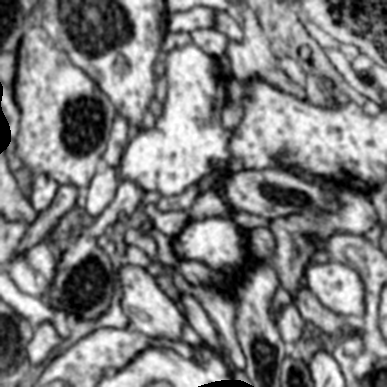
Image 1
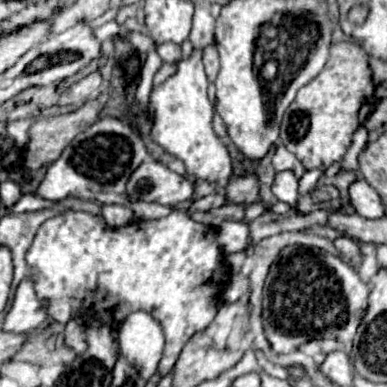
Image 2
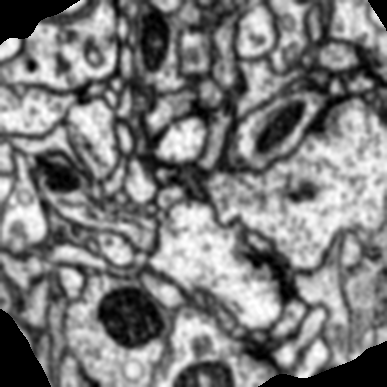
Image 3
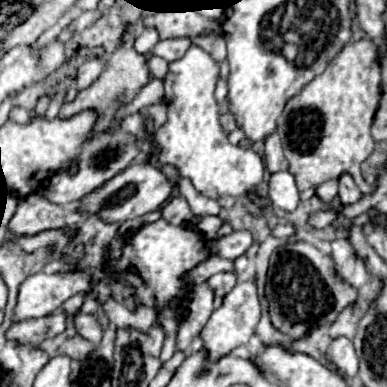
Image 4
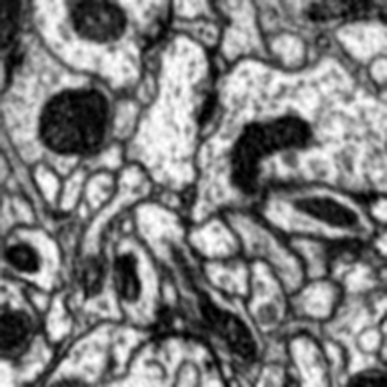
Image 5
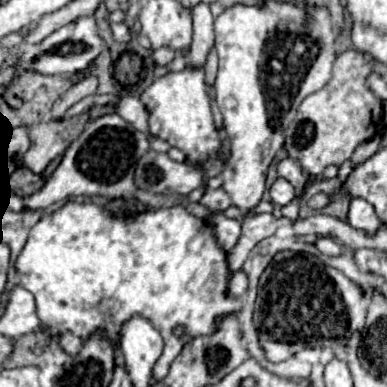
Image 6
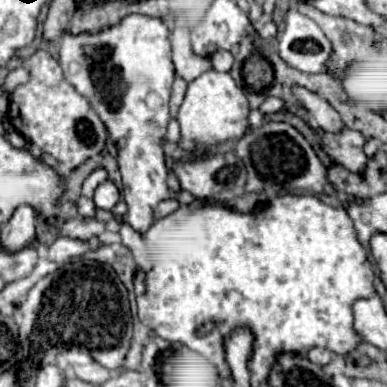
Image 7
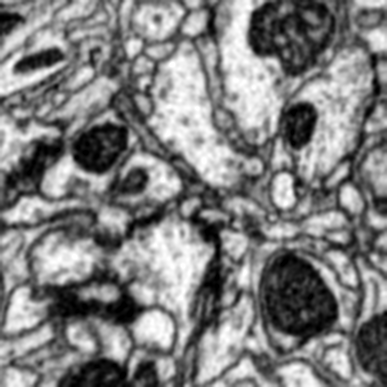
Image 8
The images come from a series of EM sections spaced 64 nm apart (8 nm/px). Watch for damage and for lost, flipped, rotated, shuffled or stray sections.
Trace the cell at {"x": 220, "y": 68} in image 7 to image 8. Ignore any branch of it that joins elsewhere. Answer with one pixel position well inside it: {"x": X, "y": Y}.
{"x": 156, "y": 52}

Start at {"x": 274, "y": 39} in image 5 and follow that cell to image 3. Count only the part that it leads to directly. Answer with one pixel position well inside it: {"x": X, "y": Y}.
{"x": 351, "y": 250}

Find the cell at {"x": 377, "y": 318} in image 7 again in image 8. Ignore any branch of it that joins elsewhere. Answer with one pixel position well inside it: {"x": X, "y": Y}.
{"x": 24, "y": 314}

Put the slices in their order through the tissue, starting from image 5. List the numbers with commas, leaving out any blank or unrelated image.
5, 3, 1, 4, 8, 2, 6, 7

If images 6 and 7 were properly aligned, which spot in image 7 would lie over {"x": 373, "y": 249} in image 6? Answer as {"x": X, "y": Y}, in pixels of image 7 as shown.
{"x": 12, "y": 251}

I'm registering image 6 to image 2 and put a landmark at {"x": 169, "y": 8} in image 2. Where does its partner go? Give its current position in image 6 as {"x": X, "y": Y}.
{"x": 166, "y": 10}

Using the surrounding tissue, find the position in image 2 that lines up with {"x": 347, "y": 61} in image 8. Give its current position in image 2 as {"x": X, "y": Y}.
{"x": 343, "y": 56}

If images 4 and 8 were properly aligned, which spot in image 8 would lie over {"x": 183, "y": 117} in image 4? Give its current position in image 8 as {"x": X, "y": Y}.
{"x": 175, "y": 109}

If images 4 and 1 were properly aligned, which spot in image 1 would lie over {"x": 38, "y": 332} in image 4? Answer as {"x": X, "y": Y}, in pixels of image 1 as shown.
{"x": 345, "y": 334}

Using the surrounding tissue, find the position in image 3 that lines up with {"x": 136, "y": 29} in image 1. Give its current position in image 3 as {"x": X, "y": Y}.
{"x": 234, "y": 363}

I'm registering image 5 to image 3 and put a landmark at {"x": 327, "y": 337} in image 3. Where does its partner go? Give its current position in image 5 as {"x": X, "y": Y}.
{"x": 224, "y": 0}

